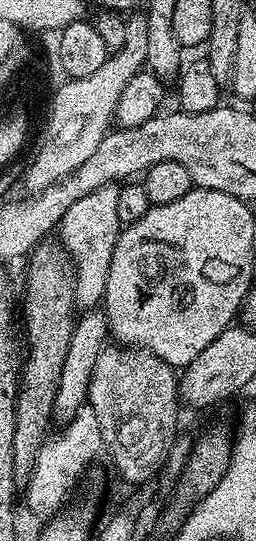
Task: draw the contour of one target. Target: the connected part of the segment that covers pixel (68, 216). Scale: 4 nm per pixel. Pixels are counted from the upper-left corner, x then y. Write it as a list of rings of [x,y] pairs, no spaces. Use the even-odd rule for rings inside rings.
[[[107,183],[104,187],[86,193],[86,197],[74,201],[58,225],[58,242],[68,252],[74,264],[74,290],[81,308],[92,309],[103,300],[106,277],[110,273],[110,257],[114,257],[114,245],[120,236],[122,225],[118,221],[118,193],[120,187]]]

